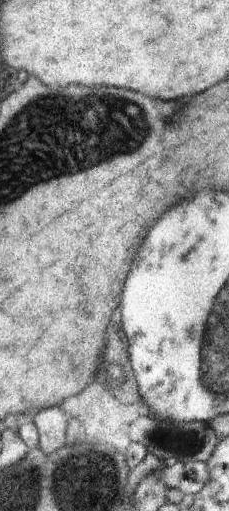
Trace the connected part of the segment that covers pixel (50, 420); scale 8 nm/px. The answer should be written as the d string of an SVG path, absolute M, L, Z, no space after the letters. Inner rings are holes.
M61 407L41 409L31 421L37 426L40 435L38 448L46 455L51 452L55 453L55 449L59 449L65 443L67 416L61 411Z

